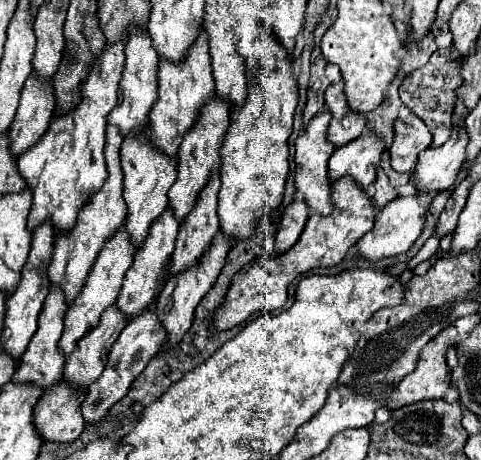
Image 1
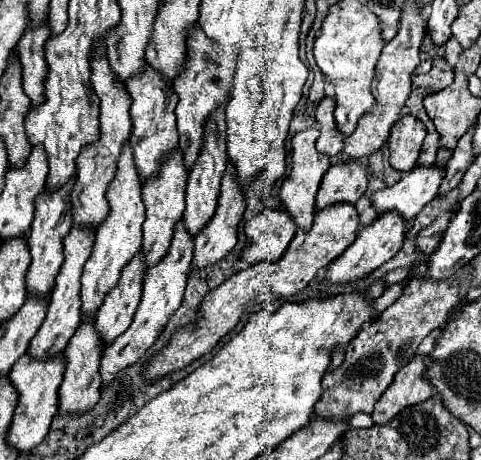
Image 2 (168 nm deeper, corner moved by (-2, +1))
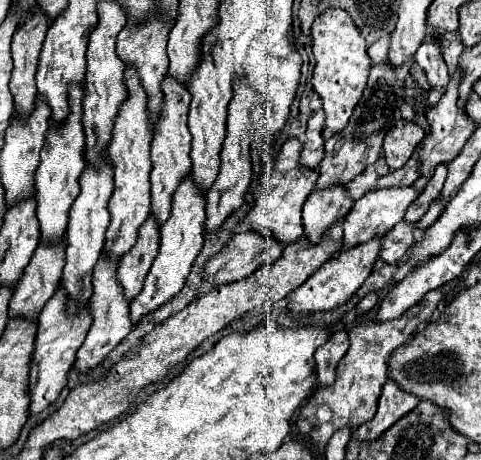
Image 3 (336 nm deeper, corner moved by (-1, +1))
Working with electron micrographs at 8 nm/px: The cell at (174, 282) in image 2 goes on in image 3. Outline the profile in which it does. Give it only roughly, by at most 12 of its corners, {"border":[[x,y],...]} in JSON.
{"border":[[182,180],[130,304],[136,326],[172,300],[202,250],[204,194]]}

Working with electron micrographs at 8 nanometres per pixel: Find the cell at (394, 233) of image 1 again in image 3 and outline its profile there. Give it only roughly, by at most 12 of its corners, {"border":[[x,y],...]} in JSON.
{"border":[[382,238],[342,250],[290,294],[296,314],[344,304],[374,270]]}

